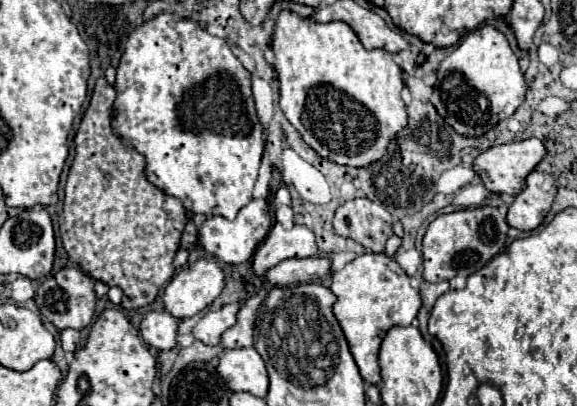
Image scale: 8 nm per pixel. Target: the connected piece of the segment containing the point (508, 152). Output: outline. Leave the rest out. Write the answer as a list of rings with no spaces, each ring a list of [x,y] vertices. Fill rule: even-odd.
[[[529,138],[529,140],[517,140],[517,142],[509,142],[509,144],[501,144],[501,146],[493,146],[485,152],[481,152],[475,158],[475,172],[479,174],[479,178],[483,180],[483,184],[497,194],[519,194],[525,186],[525,178],[537,168],[537,164],[547,156],[547,150],[543,146],[541,140],[537,138]]]

